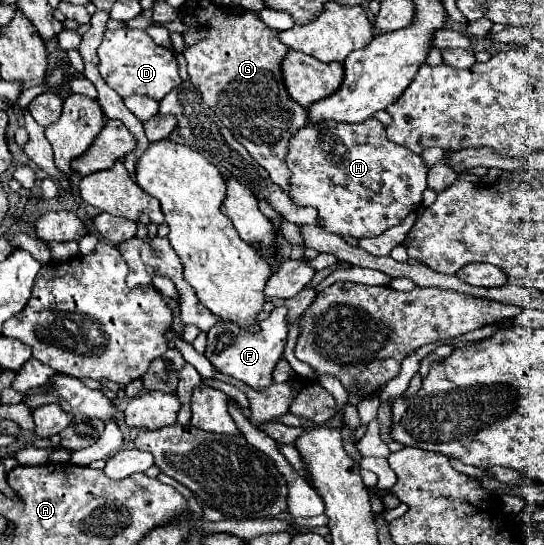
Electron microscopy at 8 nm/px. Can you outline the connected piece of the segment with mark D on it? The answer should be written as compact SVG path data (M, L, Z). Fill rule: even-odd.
M118 29L118 31L106 31L100 47L98 47L98 71L102 79L120 95L146 95L152 99L166 97L178 83L182 83L178 75L178 61L174 53L158 43L152 41L152 37L146 35L146 31L138 29Z

